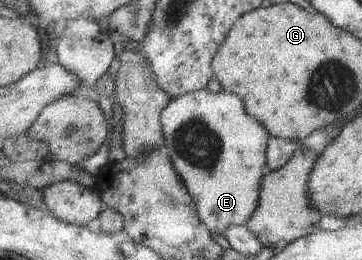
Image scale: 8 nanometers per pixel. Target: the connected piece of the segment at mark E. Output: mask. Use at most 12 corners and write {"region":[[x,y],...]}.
{"region":[[231,92],[164,111],[165,152],[225,236],[260,208],[272,132]]}

